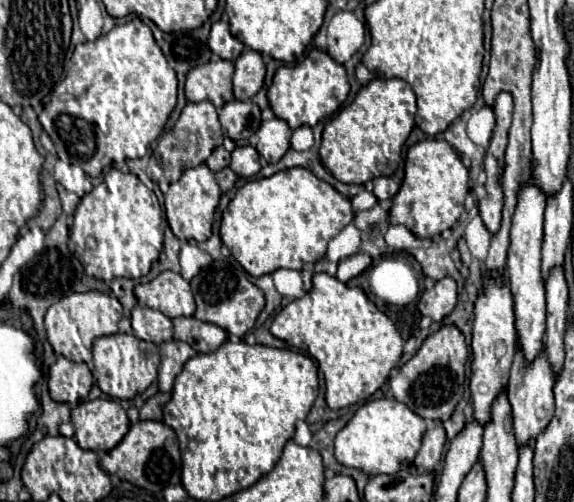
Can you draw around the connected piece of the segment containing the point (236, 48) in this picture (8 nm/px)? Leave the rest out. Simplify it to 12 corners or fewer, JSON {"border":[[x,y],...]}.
{"border":[[214,23],[208,47],[226,61],[236,61],[244,45],[228,23]]}

